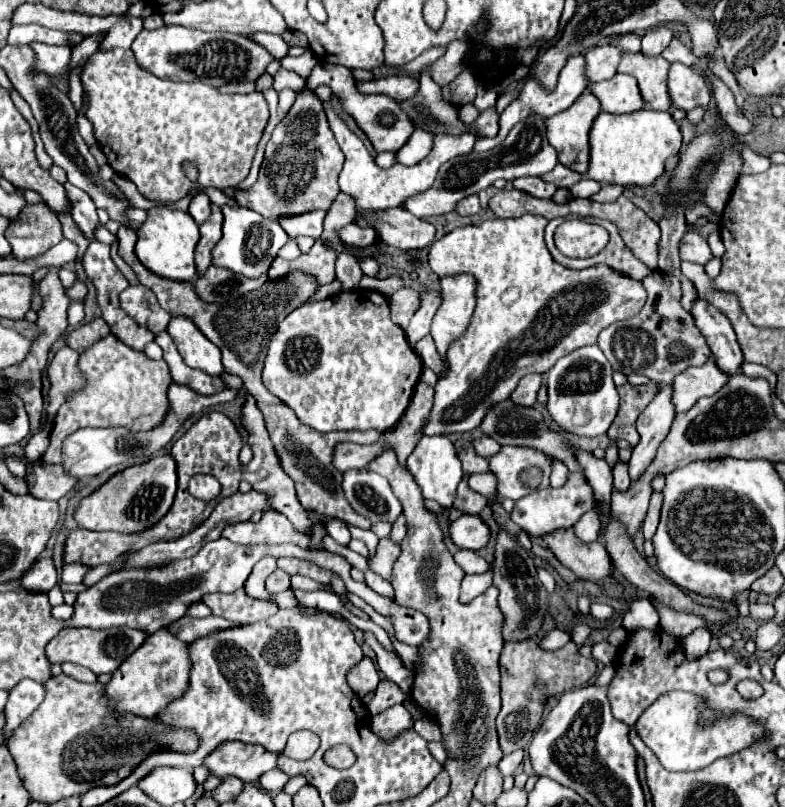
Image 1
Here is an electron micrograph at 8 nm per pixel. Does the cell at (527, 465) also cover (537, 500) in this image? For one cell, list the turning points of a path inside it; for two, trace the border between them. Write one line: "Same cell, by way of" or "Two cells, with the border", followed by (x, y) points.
Two cells, with the border (516, 502), (518, 499), (521, 499), (522, 497), (525, 497), (526, 495), (532, 493), (532, 491), (547, 489), (550, 487)

